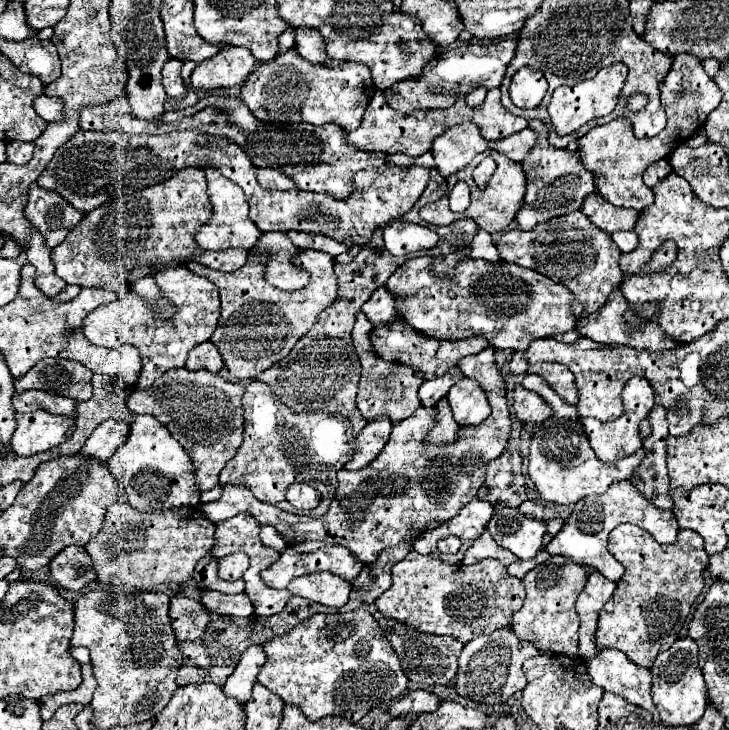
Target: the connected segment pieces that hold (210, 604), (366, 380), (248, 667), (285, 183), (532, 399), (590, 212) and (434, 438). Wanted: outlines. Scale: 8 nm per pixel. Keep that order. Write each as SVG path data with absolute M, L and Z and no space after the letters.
M204 590L202 600L200 600L208 610L222 614L222 616L252 616L254 606L248 598L248 594L222 594L214 590Z
M358 312L356 314L356 324L352 330L352 340L354 340L354 348L356 354L360 358L362 364L362 378L358 384L358 410L362 412L362 416L366 420L374 420L376 416L390 416L392 424L408 418L414 414L414 410L420 406L420 398L418 398L418 386L422 384L420 376L414 376L412 368L404 366L404 364L394 364L394 362L384 362L376 356L368 336L372 332L372 324L368 324L368 318Z
M250 646L242 654L242 658L240 658L236 670L232 672L232 676L226 680L226 684L222 688L224 694L230 696L230 698L236 698L244 706L244 702L248 700L248 696L252 692L252 686L256 682L256 676L260 672L260 668L264 666L264 660L266 660L264 650L260 646Z
M258 170L258 184L266 190L292 190L294 184L292 180L288 180L288 176L280 176L280 172L276 170Z
M516 384L514 390L512 390L512 408L514 408L514 414L518 416L518 420L522 422L544 422L552 416L552 410L548 404L544 404L544 400L536 394L536 392L530 392L526 390L522 384Z
M598 192L584 198L582 212L592 220L594 226L598 226L604 232L620 232L620 230L632 230L640 212L632 208L618 208L610 204L606 198L602 198Z
M446 396L440 398L440 402L436 402L436 418L434 418L434 428L428 432L428 436L422 442L422 450L428 450L432 446L440 448L440 446L448 446L454 444L458 440L458 430L460 424L452 418L450 406Z

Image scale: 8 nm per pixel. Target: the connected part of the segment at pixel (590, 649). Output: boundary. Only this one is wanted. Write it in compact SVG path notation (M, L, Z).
M592 572L588 576L588 584L580 592L576 600L576 612L580 616L580 650L578 654L586 660L594 658L600 650L596 648L594 634L598 626L598 614L602 606L610 600L612 592L616 590L616 584L604 578L600 572Z

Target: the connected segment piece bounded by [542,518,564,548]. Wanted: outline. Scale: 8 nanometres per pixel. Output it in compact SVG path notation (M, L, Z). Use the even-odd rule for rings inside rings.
M554 518L554 520L548 520L546 522L546 534L544 534L544 540L542 540L542 548L546 548L546 544L560 532L564 520L562 518Z

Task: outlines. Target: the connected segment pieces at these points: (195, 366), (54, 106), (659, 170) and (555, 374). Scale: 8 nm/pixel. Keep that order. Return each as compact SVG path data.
M204 342L196 348L192 348L188 354L188 360L186 360L188 370L208 370L212 374L218 374L222 366L224 366L222 356L212 342Z
M46 94L36 96L34 100L34 110L38 112L38 116L42 116L46 122L52 120L60 120L60 108L62 108L62 100L60 98L50 98Z
M662 158L662 160L658 160L658 162L654 162L654 164L650 164L646 168L646 172L644 172L644 184L652 188L658 182L662 182L670 172L672 172L672 166L670 166L668 158Z
M556 362L532 364L532 366L528 366L528 372L534 372L534 374L538 374L538 376L542 376L542 378L550 384L550 388L552 388L566 404L576 404L576 402L578 402L574 376L572 376L572 372L570 372L564 364L556 364Z

